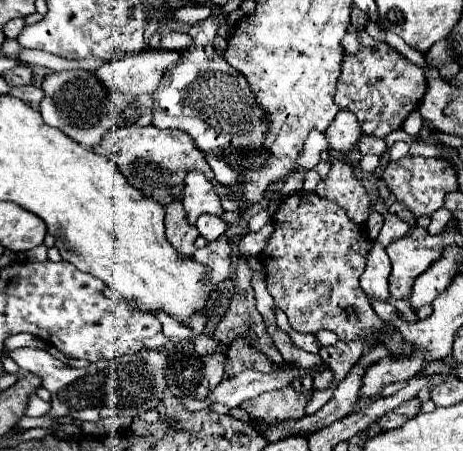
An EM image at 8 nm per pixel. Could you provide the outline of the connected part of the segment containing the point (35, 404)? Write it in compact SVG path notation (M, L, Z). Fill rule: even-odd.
M33 395L31 397L31 401L29 401L29 407L25 409L25 415L27 417L41 417L41 415L45 415L49 411L49 403L45 403L43 399L39 399L37 395Z

